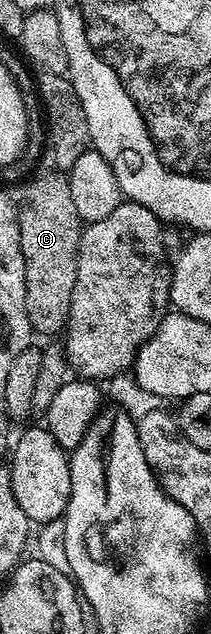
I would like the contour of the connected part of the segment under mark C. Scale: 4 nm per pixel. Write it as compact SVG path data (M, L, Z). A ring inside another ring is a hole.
M60 172L51 173L37 173L28 182L33 181L25 188L24 199L19 199L16 219L24 257L26 312L30 316L30 324L37 335L56 336L68 325L74 280L78 276L82 223L78 208L74 208L74 200L70 197L67 177Z

